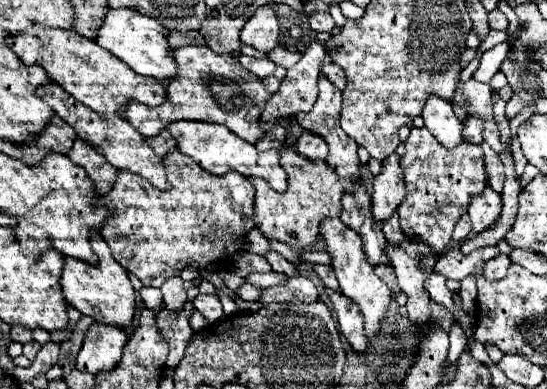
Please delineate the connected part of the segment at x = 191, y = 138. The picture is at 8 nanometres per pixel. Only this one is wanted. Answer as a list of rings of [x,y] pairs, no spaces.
[[[177,120],[175,124],[167,126],[167,132],[177,140],[177,148],[181,154],[191,156],[203,170],[207,170],[211,174],[221,176],[227,170],[235,170],[247,178],[249,176],[263,178],[265,182],[269,182],[271,188],[275,188],[279,192],[287,190],[287,174],[283,172],[283,168],[279,164],[277,150],[259,152],[253,144],[235,136],[223,124],[205,124],[205,122],[197,122],[197,120]]]

